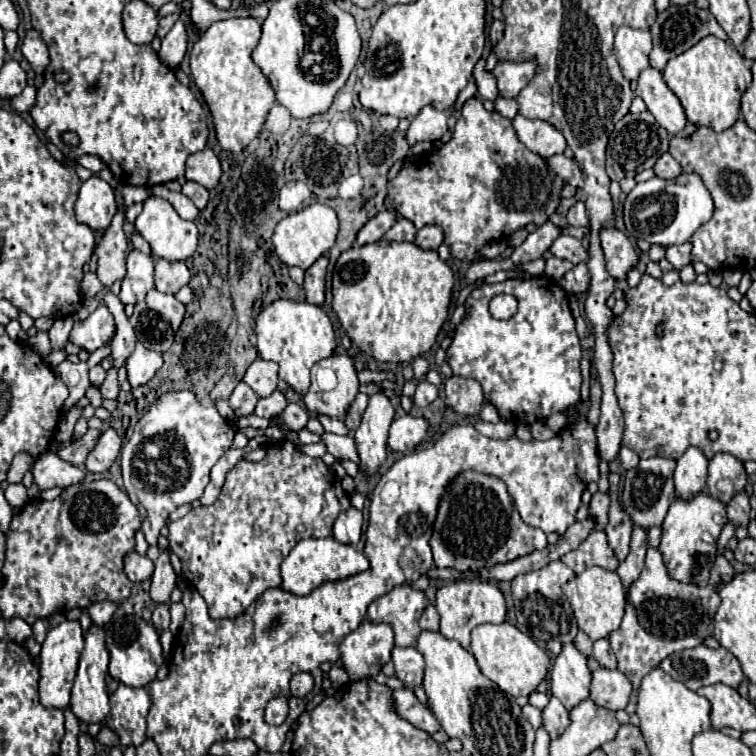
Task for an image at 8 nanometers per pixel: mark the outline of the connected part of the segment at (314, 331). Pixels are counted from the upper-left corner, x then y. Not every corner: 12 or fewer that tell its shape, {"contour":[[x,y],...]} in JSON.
{"contour":[[274,300],[256,318],[258,354],[296,392],[334,354],[328,314]]}

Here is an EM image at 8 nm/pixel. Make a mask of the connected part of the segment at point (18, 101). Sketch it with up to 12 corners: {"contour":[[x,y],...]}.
{"contour":[[26,86],[10,100],[16,112],[28,112],[36,100],[36,88]]}

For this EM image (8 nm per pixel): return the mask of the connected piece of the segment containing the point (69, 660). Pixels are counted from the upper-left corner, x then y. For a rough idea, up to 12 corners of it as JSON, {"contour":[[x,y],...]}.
{"contour":[[78,620],[52,628],[40,652],[40,702],[66,708],[84,648]]}

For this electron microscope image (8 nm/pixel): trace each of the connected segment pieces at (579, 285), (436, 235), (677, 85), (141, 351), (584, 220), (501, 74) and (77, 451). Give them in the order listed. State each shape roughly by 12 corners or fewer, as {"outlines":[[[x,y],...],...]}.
{"outlines":[[[576,264],[560,278],[566,294],[588,290],[588,266]],[[440,226],[418,230],[414,244],[424,250],[438,250],[444,242]],[[706,36],[662,74],[688,122],[716,132],[738,120],[750,68]],[[136,342],[126,360],[128,382],[138,388],[154,378],[162,356]],[[576,202],[566,220],[570,226],[586,226],[588,210]],[[498,62],[500,98],[516,98],[532,80],[534,62]],[[88,430],[58,452],[62,460],[84,466],[104,430]]]}

